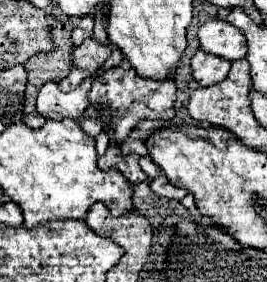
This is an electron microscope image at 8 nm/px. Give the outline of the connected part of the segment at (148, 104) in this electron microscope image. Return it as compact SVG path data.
M126 58L122 60L122 64L118 68L112 68L110 72L102 72L92 82L92 90L90 90L88 98L92 104L98 104L100 98L108 100L108 112L100 110L100 114L102 114L104 124L108 120L114 122L116 142L122 142L128 136L128 132L136 126L136 122L140 122L144 118L148 118L148 120L172 120L176 116L176 110L174 110L174 102L176 102L174 76L170 74L170 78L166 78L162 82L146 80L146 78L136 74L136 70L128 64Z

